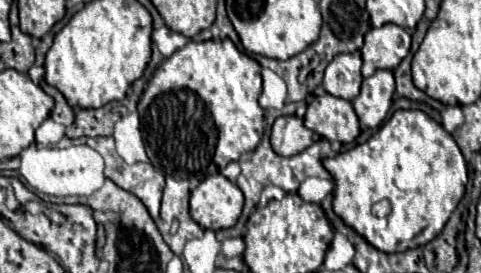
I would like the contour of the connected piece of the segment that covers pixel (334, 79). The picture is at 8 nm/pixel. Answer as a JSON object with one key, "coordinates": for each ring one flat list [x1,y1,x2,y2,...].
{"coordinates":[[359,50,336,55,334,61,324,71,322,87,334,97,352,101,360,93,360,85,362,85,361,67,362,56]]}

